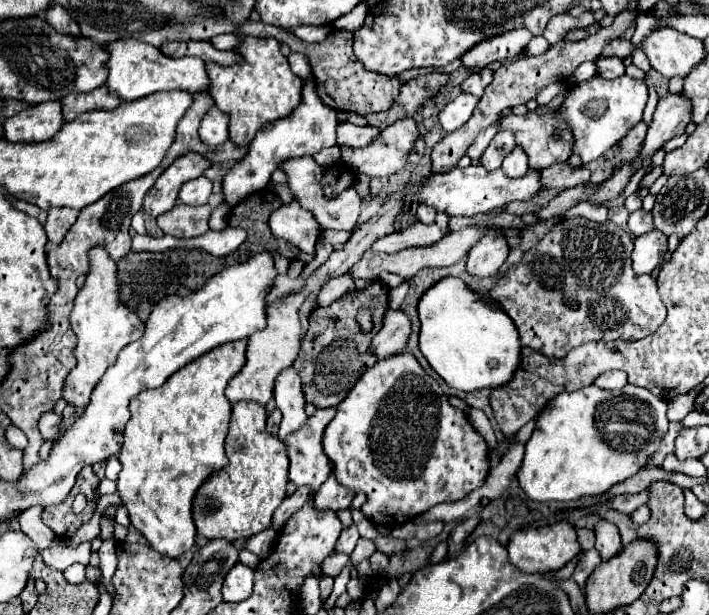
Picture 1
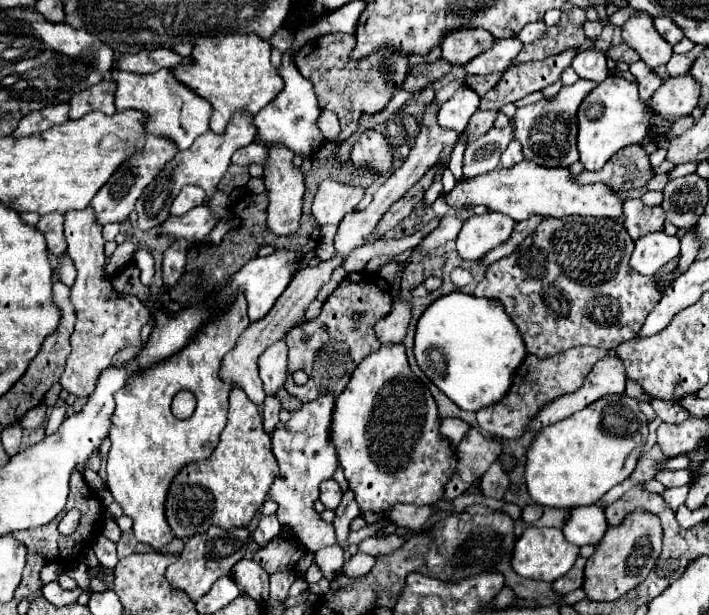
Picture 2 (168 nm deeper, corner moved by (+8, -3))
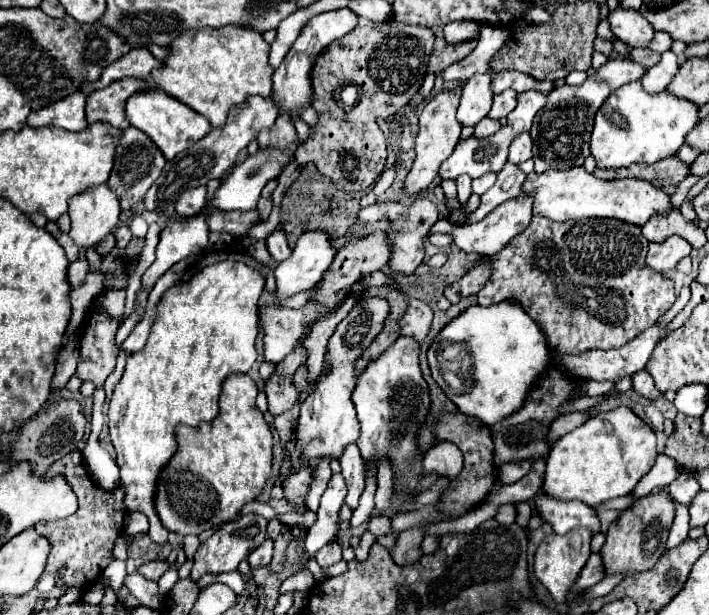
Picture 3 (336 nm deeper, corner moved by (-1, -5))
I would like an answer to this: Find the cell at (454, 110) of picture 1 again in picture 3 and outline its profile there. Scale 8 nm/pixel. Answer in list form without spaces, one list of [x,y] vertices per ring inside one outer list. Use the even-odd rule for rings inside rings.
[[[474,74],[462,88],[458,122],[464,126],[476,126],[484,116],[488,116],[492,106],[492,76],[490,74]]]

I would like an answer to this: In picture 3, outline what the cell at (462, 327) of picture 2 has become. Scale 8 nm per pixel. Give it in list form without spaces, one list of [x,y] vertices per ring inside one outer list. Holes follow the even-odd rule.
[[[504,300],[492,306],[470,306],[454,318],[432,342],[428,362],[434,380],[462,414],[472,414],[492,426],[518,412],[532,384],[548,370],[552,350],[538,324],[516,302]],[[444,374],[460,378],[462,388],[452,388]]]

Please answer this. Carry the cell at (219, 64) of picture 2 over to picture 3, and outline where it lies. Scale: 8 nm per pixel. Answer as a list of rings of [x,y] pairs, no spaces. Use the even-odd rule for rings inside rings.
[[[228,24],[218,30],[186,30],[178,34],[168,48],[170,52],[162,60],[162,68],[152,70],[150,74],[154,84],[208,118],[212,126],[222,126],[226,122],[228,110],[244,102],[248,96],[270,96],[272,92],[274,70],[268,66],[270,44],[264,42],[260,32],[248,26]]]

